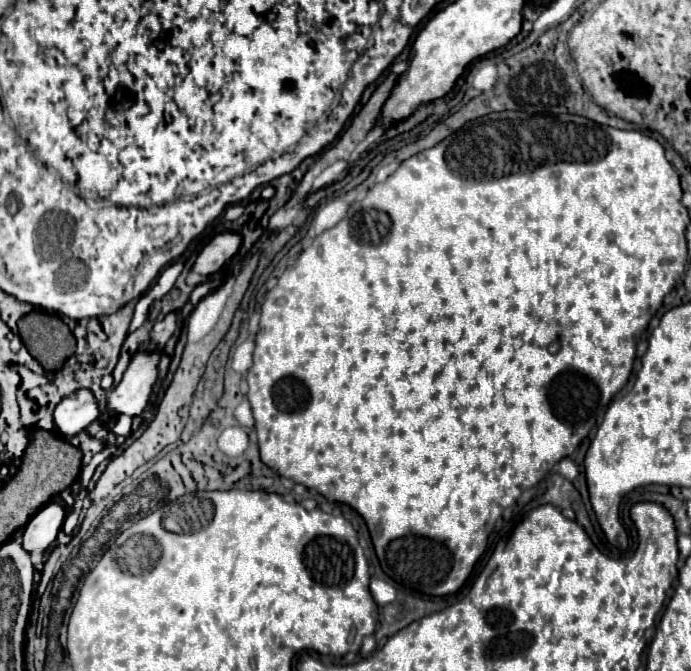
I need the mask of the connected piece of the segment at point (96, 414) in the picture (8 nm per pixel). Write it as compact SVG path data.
M90 388L74 390L66 398L62 398L54 410L56 430L64 438L86 430L98 418L100 418L100 404Z

